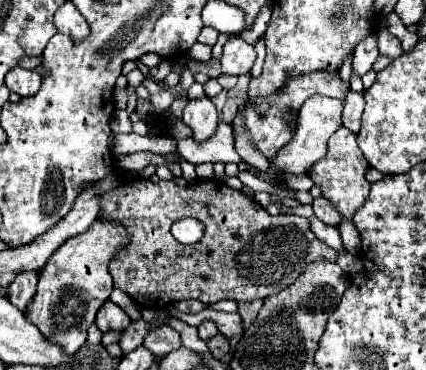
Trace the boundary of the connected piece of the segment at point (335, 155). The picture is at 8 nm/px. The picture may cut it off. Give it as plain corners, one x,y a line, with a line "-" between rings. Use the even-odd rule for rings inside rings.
342,126
338,128
336,134
332,134
332,140
328,140
326,158
316,162
308,174
314,180
314,184
322,188
322,196
328,198
342,216
352,218
356,208
362,206
362,202
370,192
370,182
364,178
366,170
368,170
368,162
356,144
356,136

